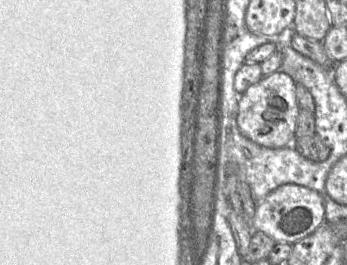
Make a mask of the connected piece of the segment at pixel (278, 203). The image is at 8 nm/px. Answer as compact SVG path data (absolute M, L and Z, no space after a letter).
M284 184L258 201L255 215L251 220L253 231L260 231L271 237L275 243L291 245L311 235L325 222L325 208L321 195L297 184Z

